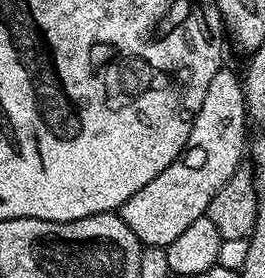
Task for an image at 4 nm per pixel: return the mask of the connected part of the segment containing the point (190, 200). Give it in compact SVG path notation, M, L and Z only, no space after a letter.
M222 69L211 77L207 85L207 93L203 93L203 105L199 105L199 113L193 119L193 128L189 134L189 140L185 142L185 150L181 152L181 158L176 159L155 181L147 181L139 193L132 195L128 201L119 208L121 220L135 233L135 237L147 247L169 247L179 233L187 230L187 225L199 221L199 217L208 212L211 205L211 197L219 193L219 189L242 166L247 155L247 138L245 139L245 123L247 127L247 112L245 110L245 89L242 78Z

